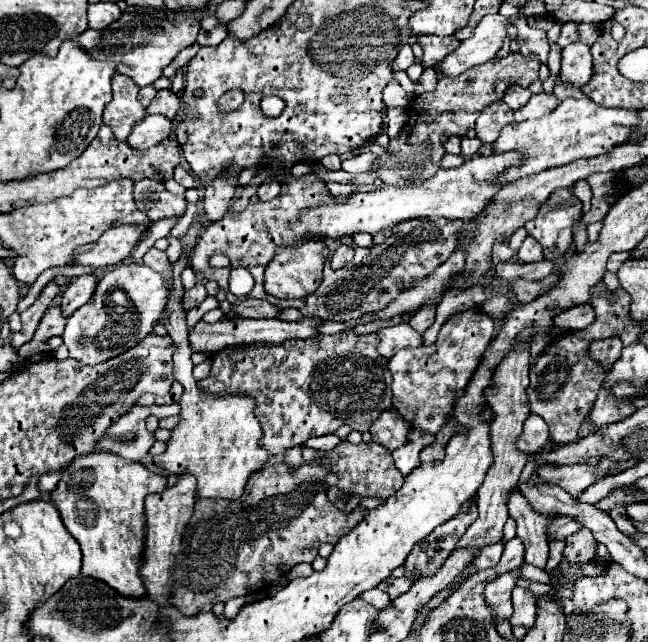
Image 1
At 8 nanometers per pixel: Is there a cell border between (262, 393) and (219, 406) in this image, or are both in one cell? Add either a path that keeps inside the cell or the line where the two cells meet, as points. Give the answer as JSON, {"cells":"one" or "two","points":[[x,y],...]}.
{"cells":"two","points":[[199,388],[201,388],[201,391],[208,392],[212,396],[230,394],[252,396],[256,403],[254,414],[256,414],[260,423]]}

